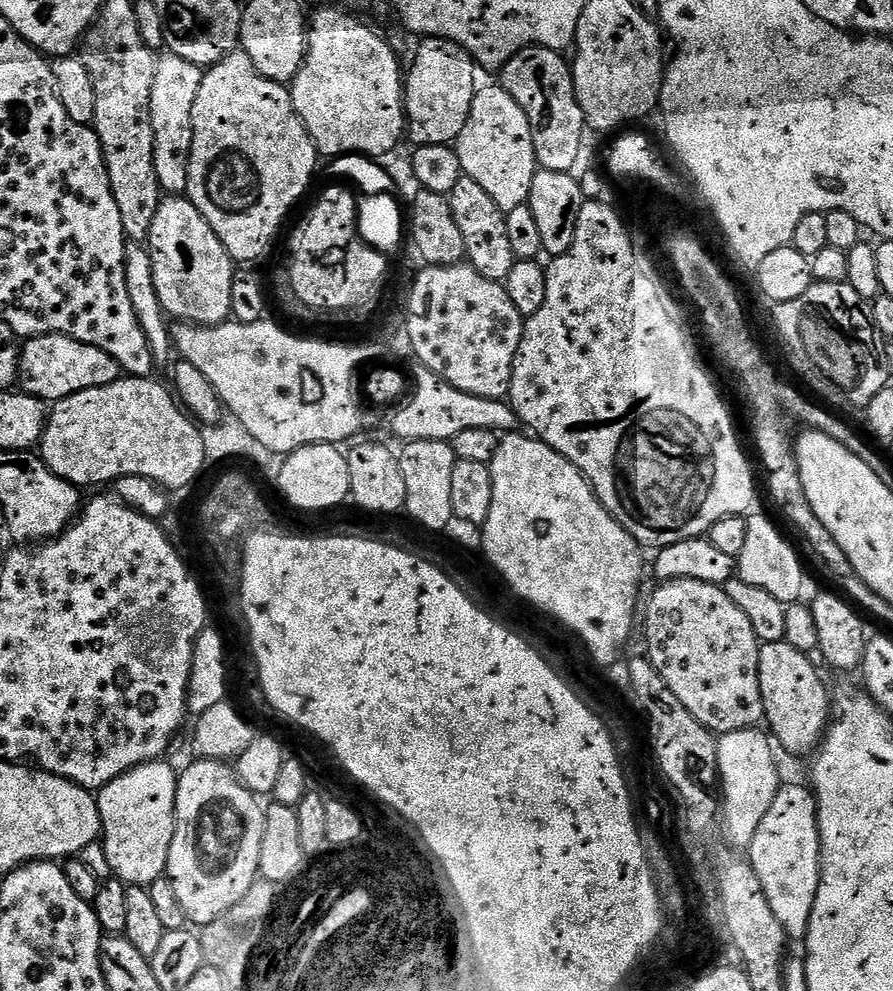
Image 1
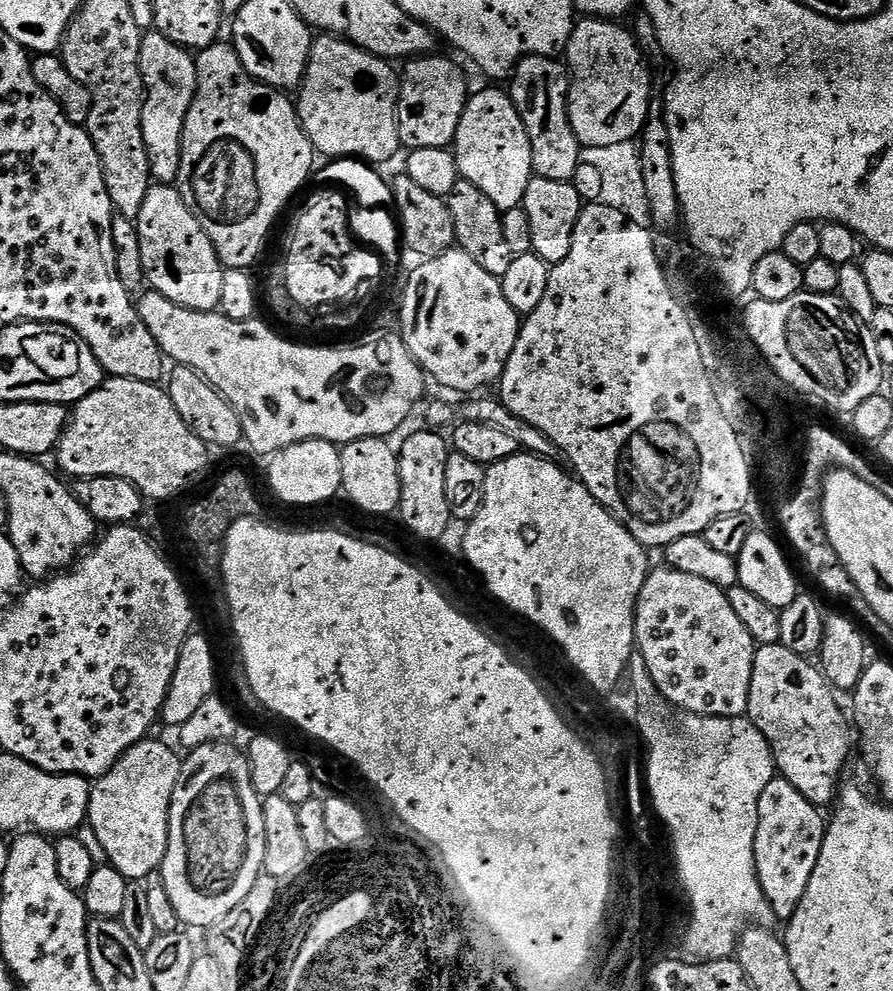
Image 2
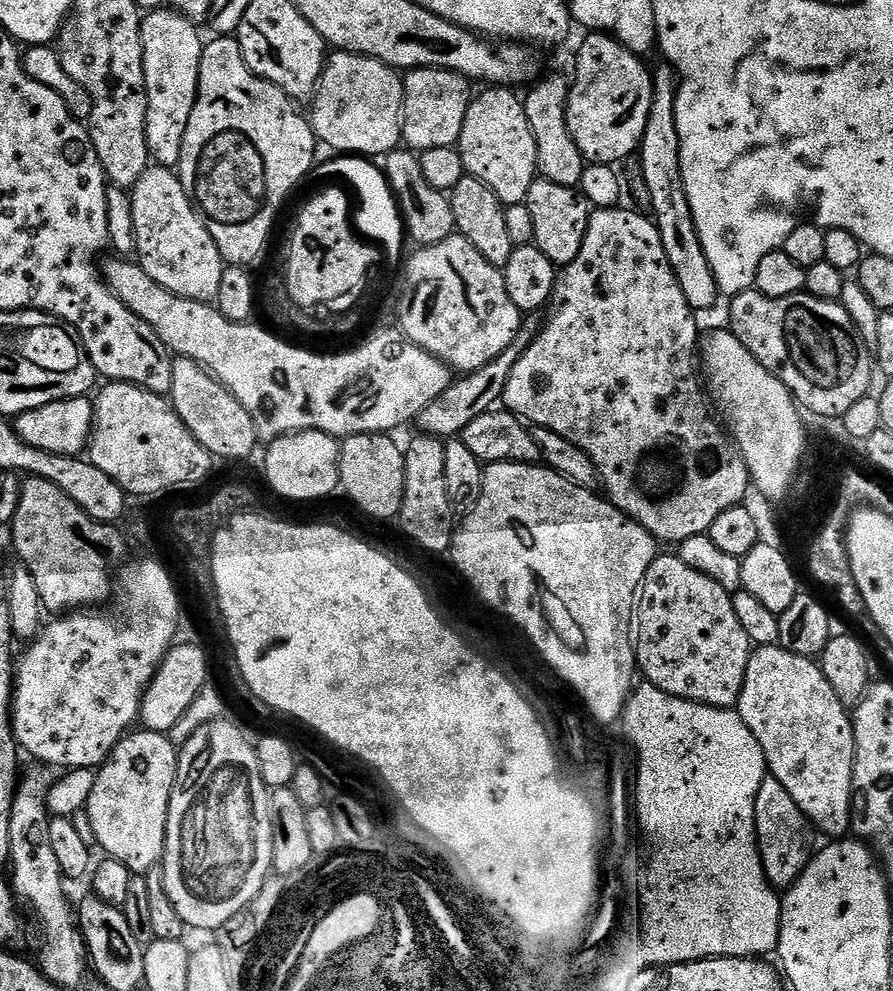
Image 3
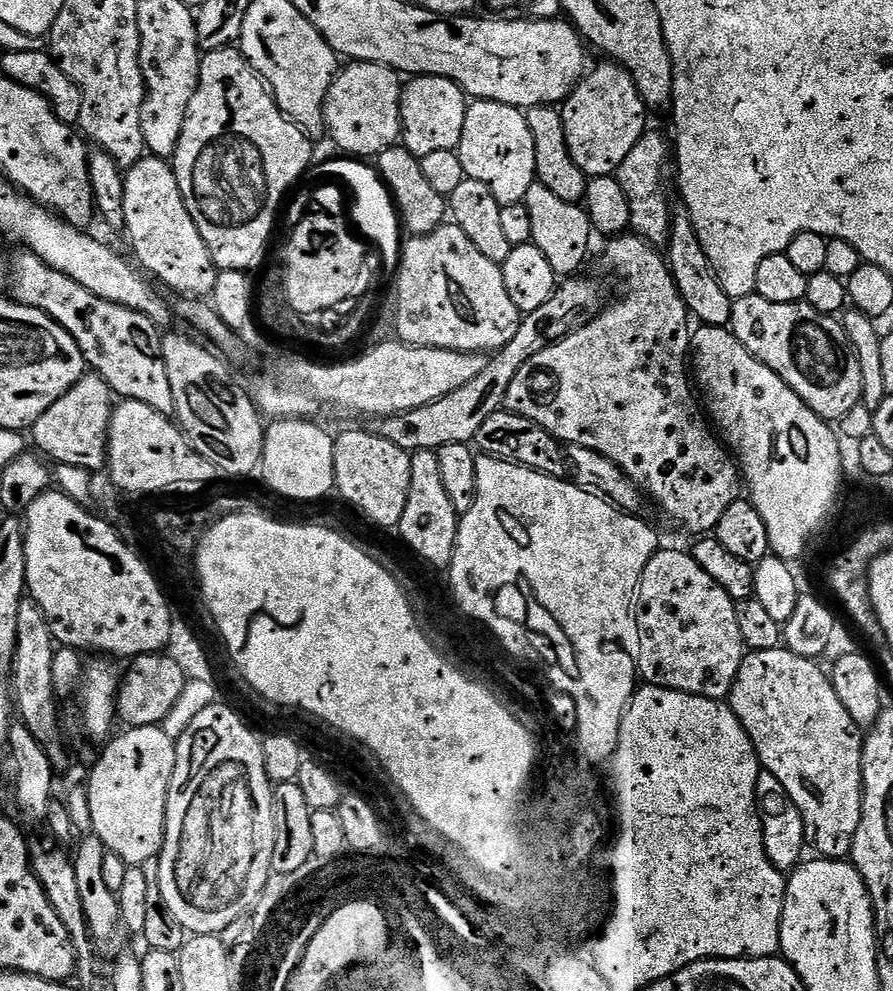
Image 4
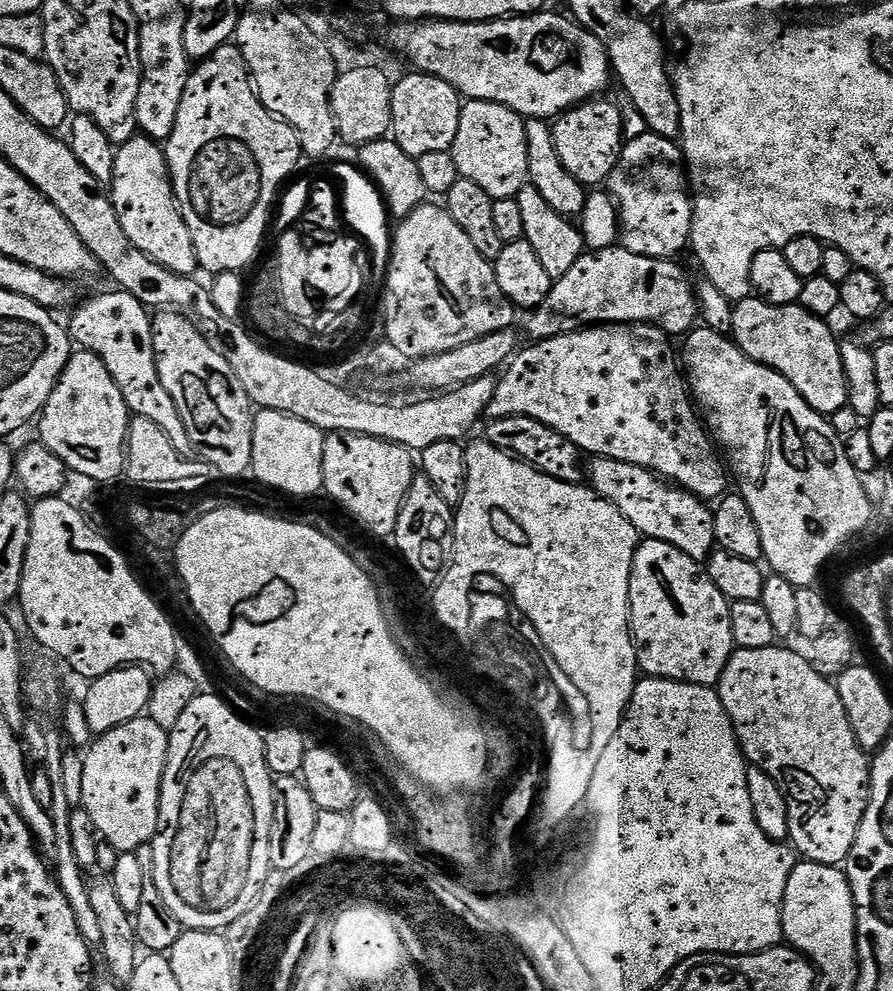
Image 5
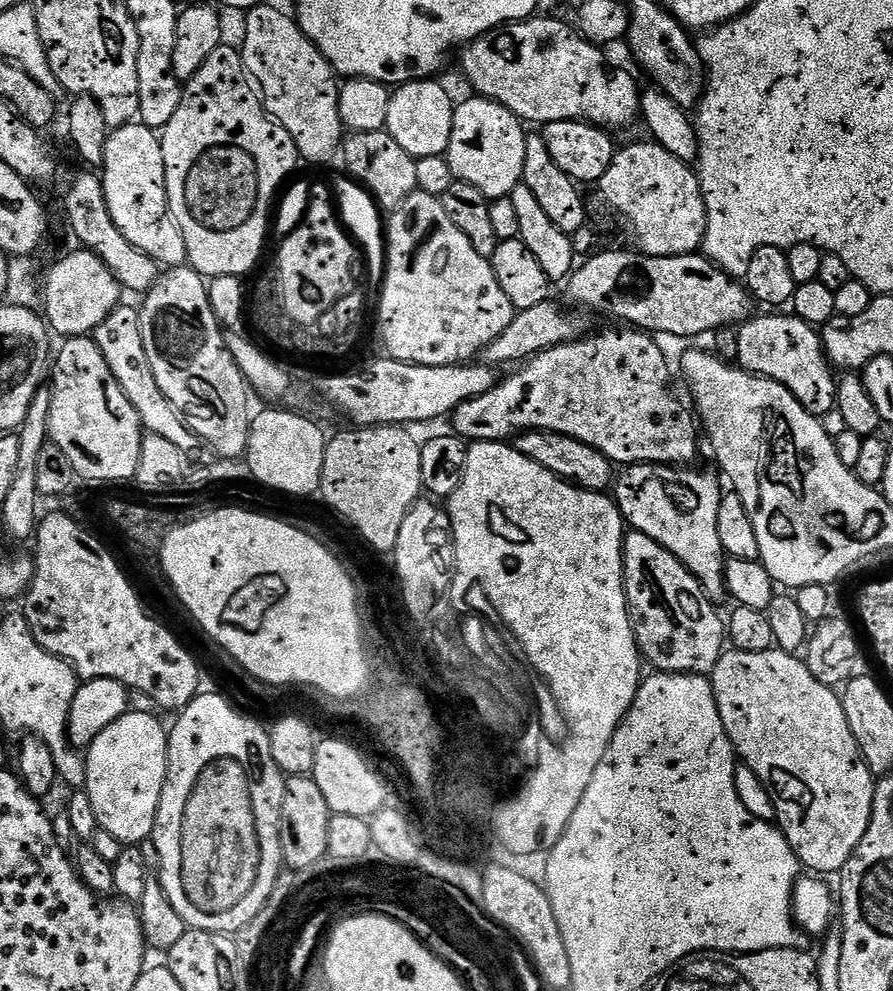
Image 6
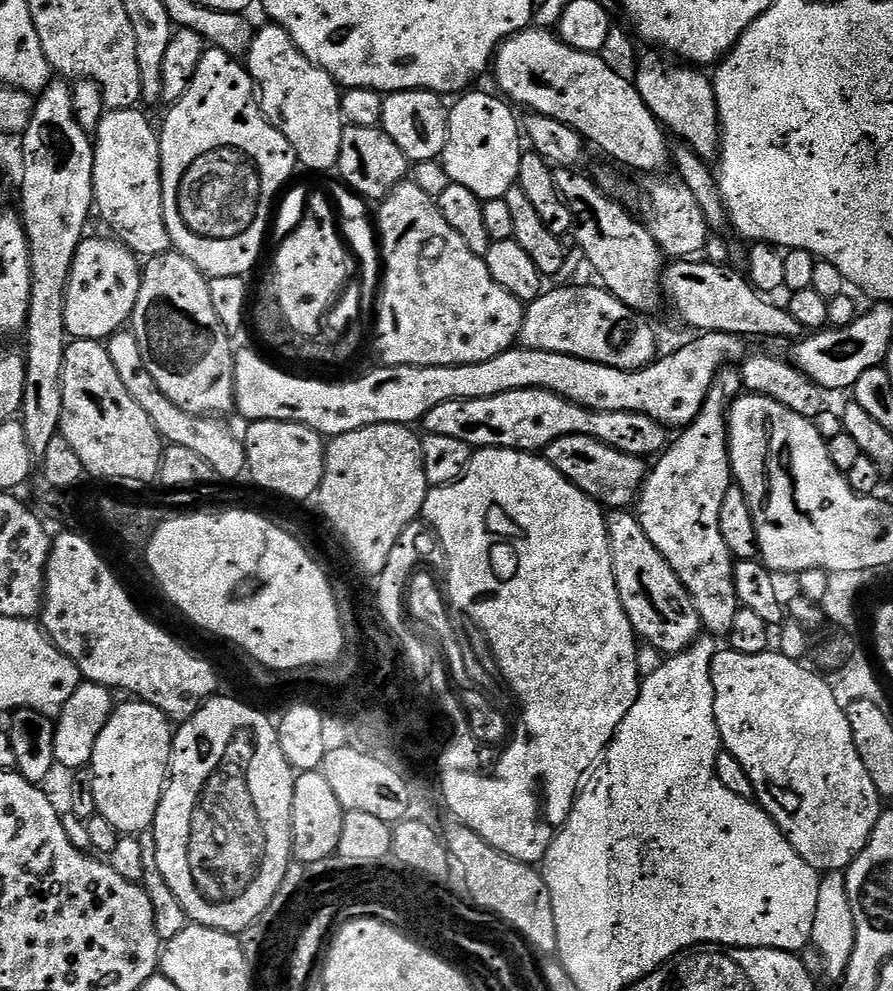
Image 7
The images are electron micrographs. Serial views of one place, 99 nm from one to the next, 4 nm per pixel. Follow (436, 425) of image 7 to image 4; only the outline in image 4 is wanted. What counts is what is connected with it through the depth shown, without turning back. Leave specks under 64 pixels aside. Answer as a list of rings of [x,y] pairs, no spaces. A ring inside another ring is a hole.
[[[635,234],[617,235],[615,238],[609,239],[607,243],[609,244],[604,248],[604,260],[616,271],[617,278],[624,283],[624,300],[618,301],[617,304],[609,303],[604,311],[599,316],[595,316],[589,324],[582,326],[576,332],[571,332],[569,336],[562,338],[557,344],[546,346],[541,352],[534,354],[534,358],[530,358],[526,362],[526,366],[522,366],[522,370],[518,370],[518,378],[512,383],[508,391],[507,407],[520,416],[530,418],[535,424],[542,425],[555,440],[561,441],[565,445],[586,446],[590,450],[602,454],[610,462],[617,464],[638,485],[641,493],[647,499],[649,496],[650,499],[656,500],[657,506],[670,519],[685,524],[692,532],[700,532],[696,534],[711,533],[722,518],[722,514],[726,514],[729,506],[738,499],[739,492],[736,491],[739,488],[741,491],[742,476],[738,471],[737,461],[726,451],[725,445],[721,443],[717,433],[710,427],[701,405],[699,408],[696,405],[695,398],[692,397],[694,384],[690,379],[690,327],[688,328],[690,313],[688,307],[685,306],[679,290],[676,289],[676,279],[672,277],[672,270],[668,266],[667,259],[661,253],[659,256],[656,253],[659,251],[653,245]]]

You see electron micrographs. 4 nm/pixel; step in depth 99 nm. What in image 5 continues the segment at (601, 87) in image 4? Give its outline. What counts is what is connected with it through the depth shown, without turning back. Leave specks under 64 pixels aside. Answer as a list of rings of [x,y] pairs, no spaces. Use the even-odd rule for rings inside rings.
[[[593,98],[568,109],[551,125],[551,130],[562,166],[566,166],[577,182],[585,186],[600,186],[607,181],[626,143],[624,116],[618,105],[607,104],[604,98]]]

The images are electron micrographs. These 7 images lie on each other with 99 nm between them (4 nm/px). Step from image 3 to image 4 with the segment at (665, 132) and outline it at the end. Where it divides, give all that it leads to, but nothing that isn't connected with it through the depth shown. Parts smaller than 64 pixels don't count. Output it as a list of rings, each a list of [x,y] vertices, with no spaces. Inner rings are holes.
[[[678,214],[671,217],[671,233],[666,243],[666,259],[669,268],[672,270],[672,277],[676,279],[676,289],[679,290],[681,298],[684,300],[685,306],[688,307],[689,313],[696,314],[700,312],[700,316],[705,325],[710,328],[728,328],[732,322],[732,305],[733,300],[728,297],[726,290],[722,290],[722,286],[718,282],[718,278],[714,274],[714,270],[710,266],[710,262],[706,258],[706,254],[702,250],[702,246],[698,242],[698,234],[694,230],[692,221],[687,215]]]

